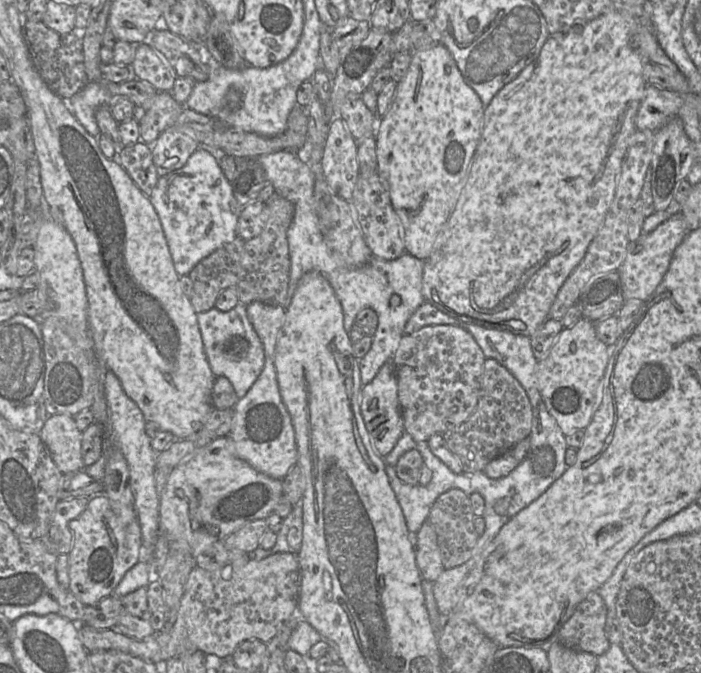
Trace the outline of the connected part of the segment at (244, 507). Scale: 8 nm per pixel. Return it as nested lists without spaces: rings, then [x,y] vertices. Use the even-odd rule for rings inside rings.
[[[229,436],[219,437],[200,449],[194,450],[177,466],[171,469],[166,488],[160,495],[159,528],[171,543],[186,541],[197,557],[212,544],[225,540],[230,534],[248,522],[266,519],[282,496],[282,481],[271,478],[239,458]]]

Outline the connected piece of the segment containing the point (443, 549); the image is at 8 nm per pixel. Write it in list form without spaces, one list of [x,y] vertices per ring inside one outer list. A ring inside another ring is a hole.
[[[453,488],[442,493],[433,503],[427,521],[433,527],[444,569],[451,569],[468,561],[478,540],[474,528],[474,513],[469,496],[461,489]]]

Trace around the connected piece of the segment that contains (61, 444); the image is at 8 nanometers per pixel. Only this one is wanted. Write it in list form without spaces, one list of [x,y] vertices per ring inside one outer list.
[[[64,414],[49,416],[40,432],[53,461],[64,475],[84,469],[82,433],[74,417]]]

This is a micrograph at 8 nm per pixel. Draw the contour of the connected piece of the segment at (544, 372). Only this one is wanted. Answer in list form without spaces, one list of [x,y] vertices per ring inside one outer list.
[[[581,318],[571,327],[563,328],[548,354],[539,360],[536,377],[539,391],[548,412],[566,436],[584,430],[590,423],[596,398],[596,390],[604,376],[610,348],[600,341],[595,323]]]

